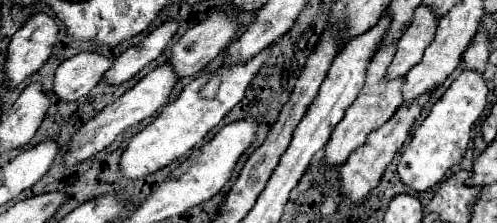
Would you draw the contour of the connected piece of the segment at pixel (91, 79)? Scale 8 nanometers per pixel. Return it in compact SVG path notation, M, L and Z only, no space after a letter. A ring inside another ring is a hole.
M79 53L63 61L53 79L53 93L61 101L77 101L87 95L103 77L103 73L113 65L115 57L97 53Z

